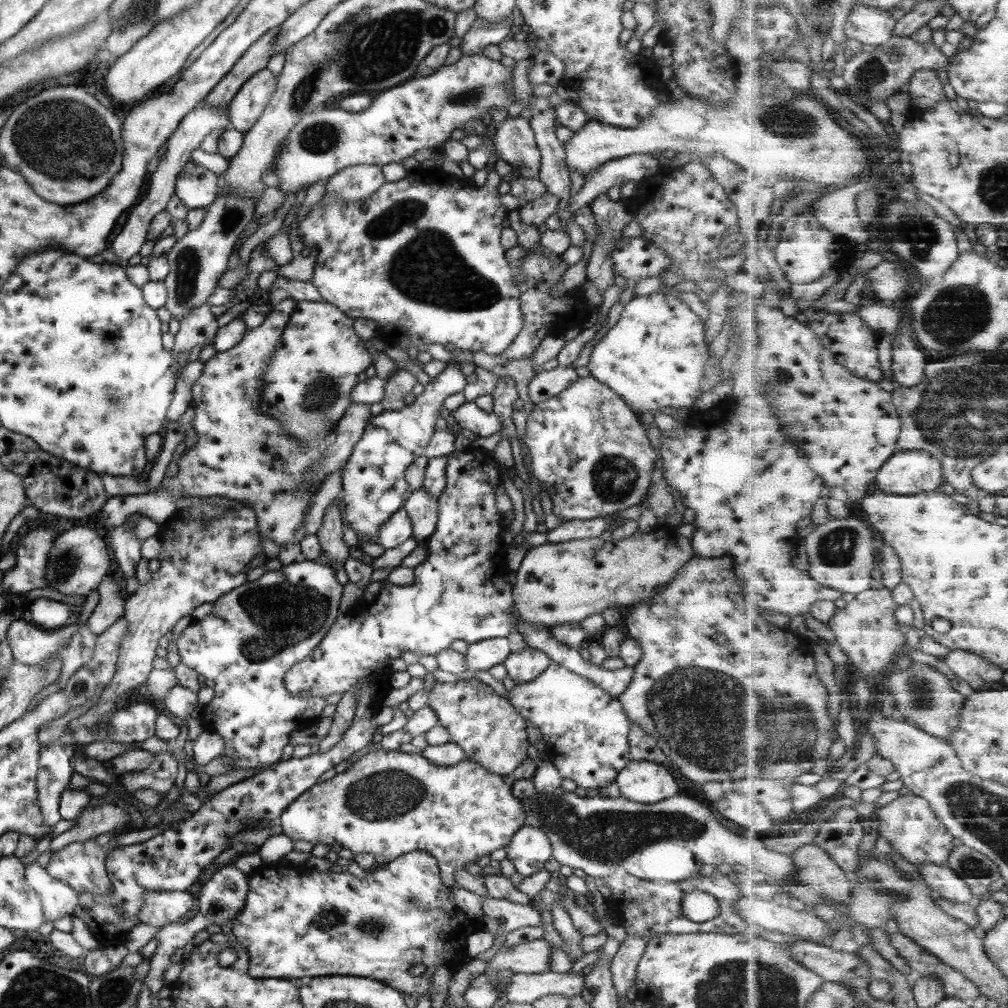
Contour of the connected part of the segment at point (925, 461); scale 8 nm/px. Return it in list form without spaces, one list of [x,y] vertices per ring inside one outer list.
[[[925,450],[897,451],[877,478],[878,489],[898,495],[929,493],[944,484],[944,464]]]

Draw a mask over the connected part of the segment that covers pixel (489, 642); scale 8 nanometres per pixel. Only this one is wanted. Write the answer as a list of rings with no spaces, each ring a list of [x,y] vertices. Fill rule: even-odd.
[[[490,638],[469,644],[463,656],[466,658],[466,669],[487,670],[502,663],[509,653],[506,638]]]

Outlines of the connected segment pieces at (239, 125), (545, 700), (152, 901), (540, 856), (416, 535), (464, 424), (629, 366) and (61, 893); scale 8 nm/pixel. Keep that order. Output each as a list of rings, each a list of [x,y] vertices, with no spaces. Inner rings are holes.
[[[259,69],[248,78],[227,104],[229,127],[245,133],[255,125],[276,89],[277,77],[268,69]]]
[[[551,661],[541,674],[529,682],[515,683],[511,690],[507,691],[507,698],[524,722],[539,731],[541,741],[551,755],[551,763],[557,769],[557,773],[562,779],[575,782],[579,788],[600,789],[608,786],[630,761],[627,740],[630,721],[623,712],[621,703],[590,680],[569,672],[557,663]]]
[[[149,890],[142,892],[141,906],[138,908],[137,921],[140,924],[158,929],[165,924],[180,921],[182,916],[193,906],[194,895],[188,891]]]
[[[523,825],[504,847],[506,859],[511,861],[516,872],[524,877],[544,869],[547,859],[553,856],[550,842],[538,828]]]
[[[415,490],[407,497],[402,510],[411,520],[413,540],[419,544],[427,543],[430,534],[436,530],[437,502],[436,498],[425,494],[423,490]]]
[[[464,402],[455,410],[450,411],[450,416],[454,418],[455,424],[465,430],[470,430],[478,438],[493,436],[501,430],[501,422],[493,411],[485,412],[476,404]]]
[[[657,291],[644,296],[636,295],[623,305],[615,325],[594,344],[586,367],[597,382],[610,388],[635,414],[648,410],[656,414],[661,406],[691,409],[692,402],[701,393],[699,388],[703,380],[703,363],[707,356],[704,331],[704,323],[681,299]]]
[[[36,862],[24,866],[24,879],[39,895],[43,909],[43,922],[53,924],[55,920],[72,914],[77,899],[81,895],[80,892],[50,877],[47,871]]]

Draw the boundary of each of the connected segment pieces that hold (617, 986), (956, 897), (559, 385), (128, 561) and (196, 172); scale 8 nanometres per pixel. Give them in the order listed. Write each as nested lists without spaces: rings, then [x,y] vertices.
[[[619,934],[621,937],[619,950],[610,960],[611,984],[616,996],[623,996],[627,989],[633,985],[636,966],[643,955],[646,940],[637,934]]]
[[[928,864],[918,868],[918,872],[932,890],[941,897],[963,904],[976,901],[976,896],[968,883],[951,867]]]
[[[554,367],[550,370],[543,370],[535,373],[528,382],[527,396],[535,405],[544,399],[559,394],[565,387],[573,384],[578,379],[573,367]]]
[[[122,526],[116,527],[109,532],[109,538],[106,538],[113,552],[113,560],[117,564],[117,568],[121,571],[124,578],[135,576],[134,568],[138,562],[143,562],[139,555],[139,546],[141,541],[136,536],[125,530]]]
[[[187,161],[174,182],[174,194],[187,209],[207,208],[219,189],[218,177]]]

